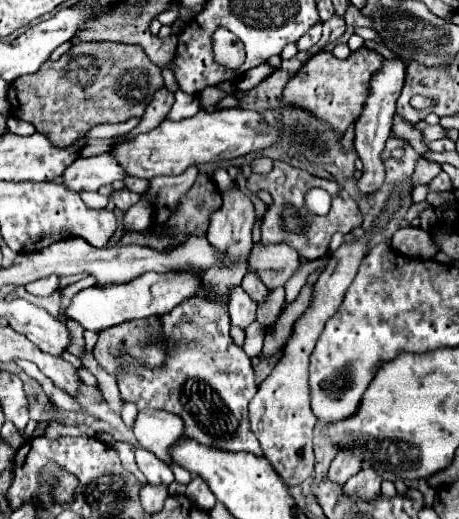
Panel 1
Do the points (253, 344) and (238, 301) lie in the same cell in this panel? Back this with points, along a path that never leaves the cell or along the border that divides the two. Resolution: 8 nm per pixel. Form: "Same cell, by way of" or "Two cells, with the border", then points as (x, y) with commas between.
Two cells, with the border (244, 330), (256, 320)

